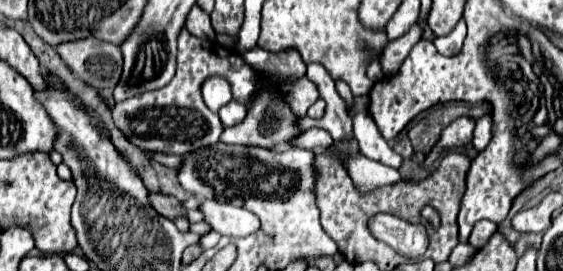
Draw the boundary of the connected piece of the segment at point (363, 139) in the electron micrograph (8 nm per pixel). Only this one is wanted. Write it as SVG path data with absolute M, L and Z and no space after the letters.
M359 111L353 117L353 131L355 131L355 139L361 143L361 153L367 159L377 159L379 163L399 169L403 163L403 157L397 155L389 143L381 137L381 131L377 129L377 125L371 121L367 111Z

